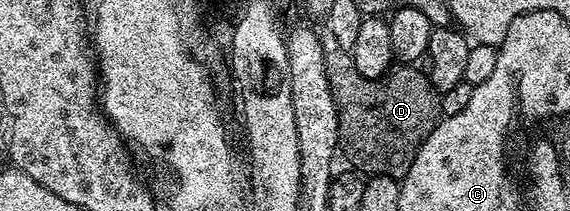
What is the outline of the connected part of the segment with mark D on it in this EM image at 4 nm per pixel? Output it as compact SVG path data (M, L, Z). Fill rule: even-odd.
M395 65L376 79L361 77L361 73L353 69L328 70L329 89L332 91L339 122L338 146L348 160L365 159L365 149L370 143L403 143L407 156L400 161L399 171L395 167L386 168L385 174L398 180L400 176L409 173L409 165L413 165L421 145L429 133L433 133L441 118L440 92L431 83L430 74L419 69L415 65Z

